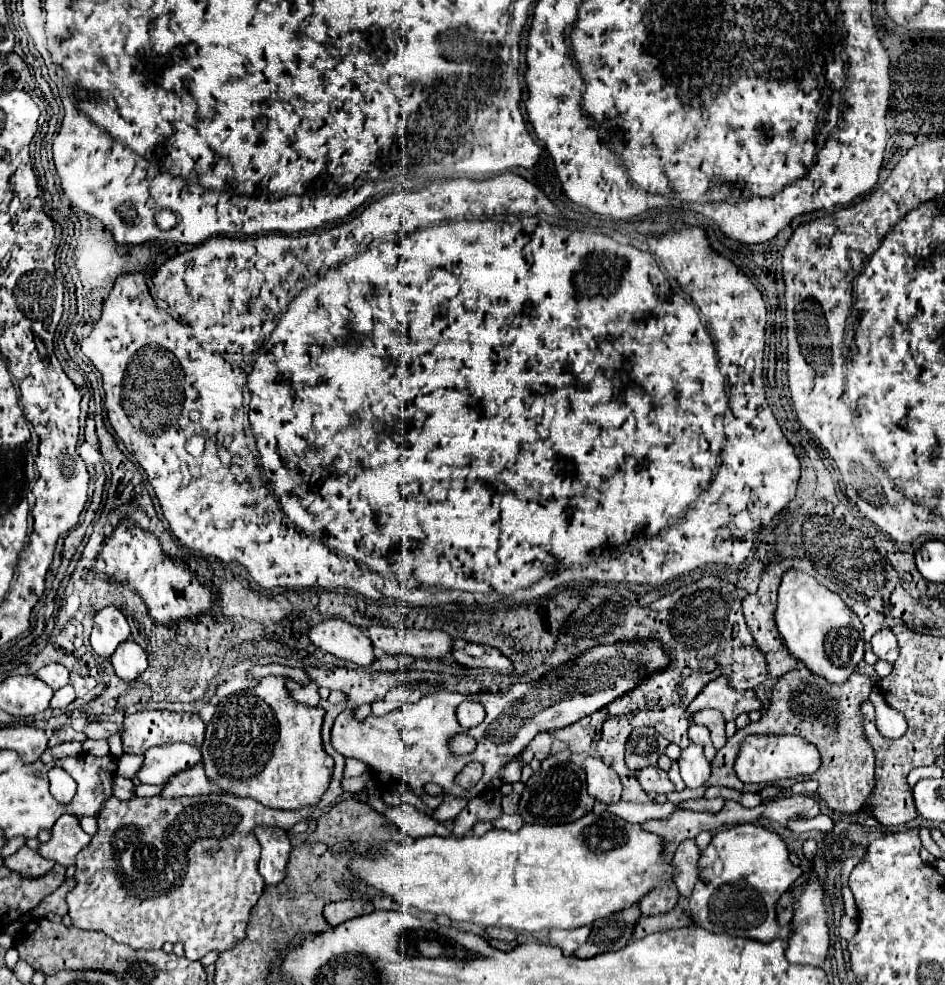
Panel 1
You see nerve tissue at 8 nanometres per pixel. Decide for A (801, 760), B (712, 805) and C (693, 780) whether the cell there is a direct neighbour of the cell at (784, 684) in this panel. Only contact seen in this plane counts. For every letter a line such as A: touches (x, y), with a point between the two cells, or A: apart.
A: touches (776, 734)
B: touches (690, 799)
C: touches (705, 782)

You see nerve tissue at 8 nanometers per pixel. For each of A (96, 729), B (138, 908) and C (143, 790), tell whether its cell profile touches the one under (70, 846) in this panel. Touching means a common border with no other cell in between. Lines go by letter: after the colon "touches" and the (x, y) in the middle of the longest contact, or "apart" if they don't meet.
A: apart
B: touches (82, 849)
C: apart

